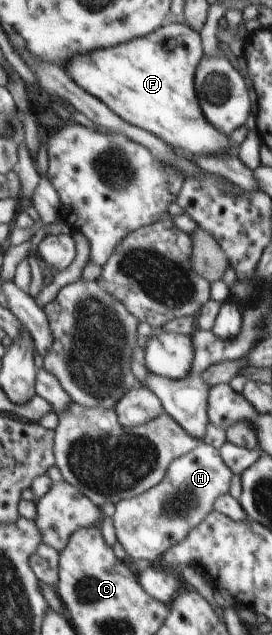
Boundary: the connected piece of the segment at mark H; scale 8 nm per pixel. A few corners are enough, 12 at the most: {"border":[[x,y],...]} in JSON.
{"border":[[201,441],[112,519],[131,559],[155,566],[229,492]]}

